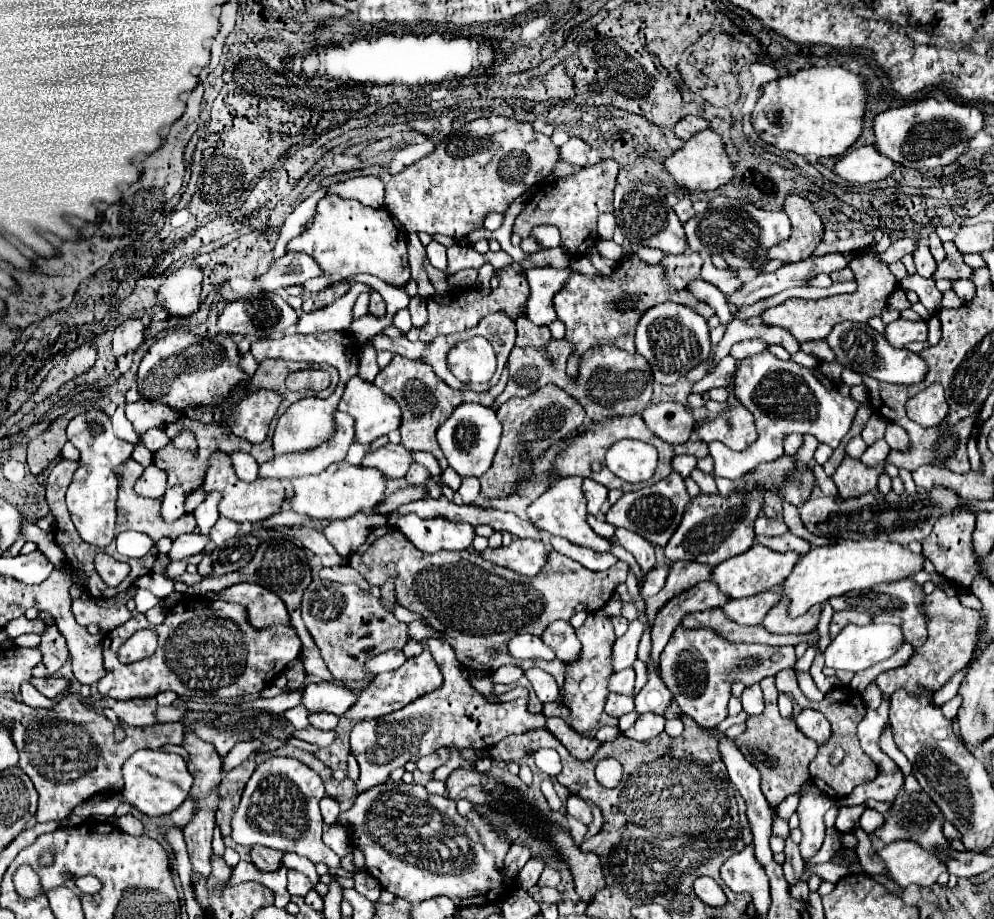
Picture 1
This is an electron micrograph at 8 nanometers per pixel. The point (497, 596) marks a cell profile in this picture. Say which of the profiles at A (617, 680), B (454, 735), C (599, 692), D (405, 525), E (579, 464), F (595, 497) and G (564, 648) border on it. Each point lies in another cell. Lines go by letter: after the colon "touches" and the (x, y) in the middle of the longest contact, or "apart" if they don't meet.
A: apart
B: touches (455, 656)
C: touches (565, 677)
D: touches (422, 549)
E: apart
F: apart
G: touches (554, 621)

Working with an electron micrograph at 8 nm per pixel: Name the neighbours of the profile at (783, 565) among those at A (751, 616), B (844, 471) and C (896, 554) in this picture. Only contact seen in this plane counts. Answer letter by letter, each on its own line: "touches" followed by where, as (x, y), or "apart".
A: touches (751, 595)
B: apart
C: touches (790, 571)

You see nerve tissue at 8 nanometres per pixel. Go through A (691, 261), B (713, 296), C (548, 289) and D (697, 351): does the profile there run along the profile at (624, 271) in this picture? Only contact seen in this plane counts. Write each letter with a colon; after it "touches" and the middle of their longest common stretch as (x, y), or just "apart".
A: touches (665, 280)
B: touches (700, 299)
C: touches (556, 293)
D: touches (662, 303)

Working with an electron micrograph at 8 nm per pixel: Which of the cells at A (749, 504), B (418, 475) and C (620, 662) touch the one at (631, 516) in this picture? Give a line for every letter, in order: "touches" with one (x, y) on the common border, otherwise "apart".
A: touches (679, 523)
B: apart
C: apart

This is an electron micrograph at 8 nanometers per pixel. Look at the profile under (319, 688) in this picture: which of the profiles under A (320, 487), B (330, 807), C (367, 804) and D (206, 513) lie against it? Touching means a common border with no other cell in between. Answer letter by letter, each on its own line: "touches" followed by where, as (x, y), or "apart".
A: apart
B: apart
C: apart
D: apart

